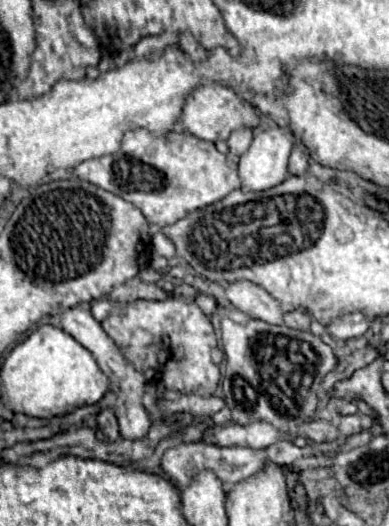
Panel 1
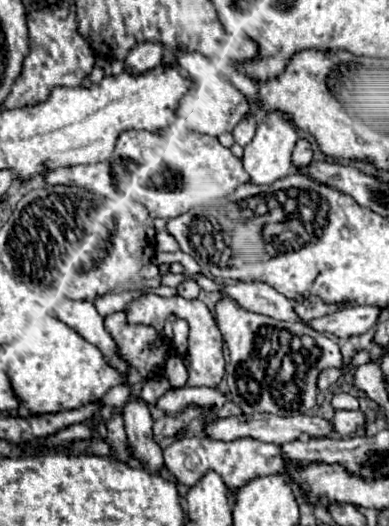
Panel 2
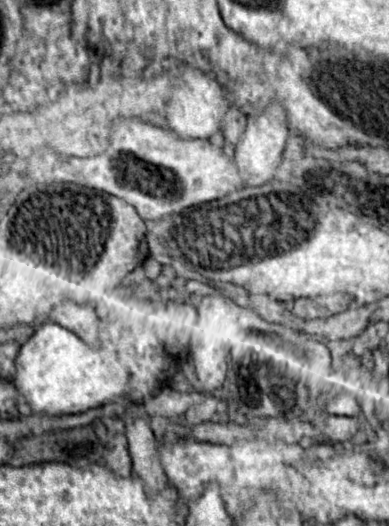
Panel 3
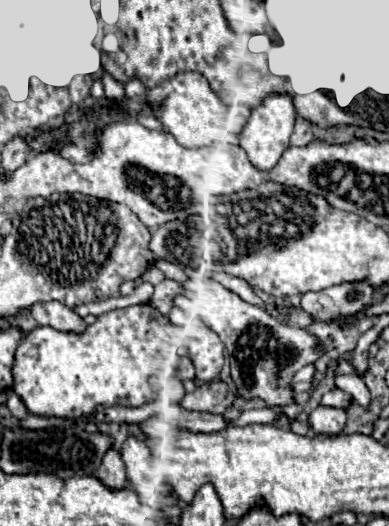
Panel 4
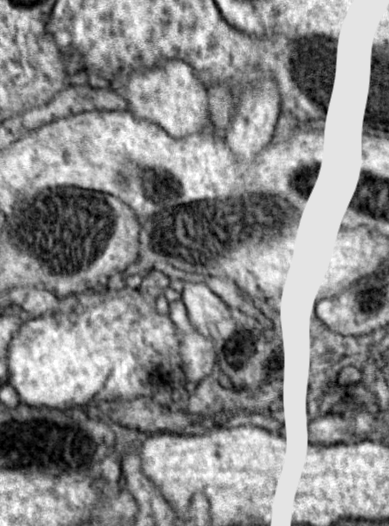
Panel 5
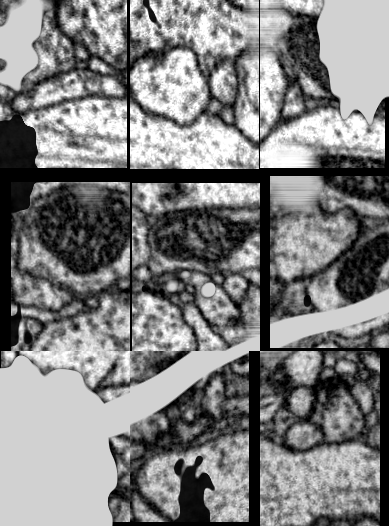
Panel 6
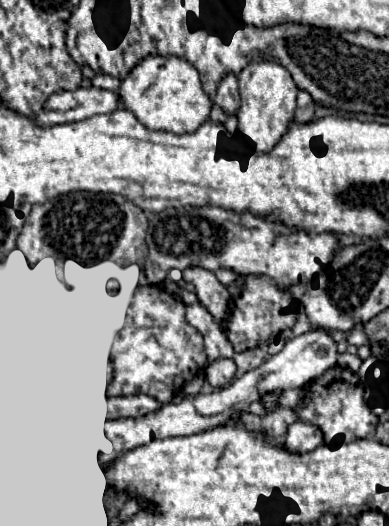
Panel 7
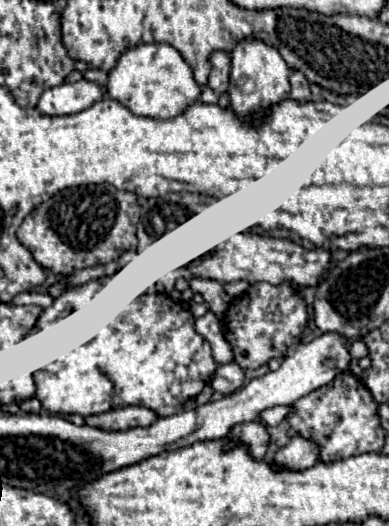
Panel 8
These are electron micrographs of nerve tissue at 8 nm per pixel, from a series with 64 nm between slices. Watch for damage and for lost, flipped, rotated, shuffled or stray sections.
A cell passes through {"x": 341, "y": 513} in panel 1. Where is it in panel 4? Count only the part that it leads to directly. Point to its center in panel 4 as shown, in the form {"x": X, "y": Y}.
{"x": 346, "y": 519}

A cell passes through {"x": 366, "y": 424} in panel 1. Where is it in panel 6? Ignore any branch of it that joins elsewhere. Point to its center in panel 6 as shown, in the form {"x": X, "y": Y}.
{"x": 304, "y": 435}

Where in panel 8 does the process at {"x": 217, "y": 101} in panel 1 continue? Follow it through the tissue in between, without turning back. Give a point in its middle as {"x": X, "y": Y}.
{"x": 154, "y": 81}

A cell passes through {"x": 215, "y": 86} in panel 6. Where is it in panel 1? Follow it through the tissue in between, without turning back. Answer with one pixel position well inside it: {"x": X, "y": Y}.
{"x": 240, "y": 144}

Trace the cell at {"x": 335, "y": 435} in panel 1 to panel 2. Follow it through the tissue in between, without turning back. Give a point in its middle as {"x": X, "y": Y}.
{"x": 267, "y": 428}

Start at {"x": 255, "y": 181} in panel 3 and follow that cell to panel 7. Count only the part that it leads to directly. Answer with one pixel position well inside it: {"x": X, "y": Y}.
{"x": 268, "y": 92}

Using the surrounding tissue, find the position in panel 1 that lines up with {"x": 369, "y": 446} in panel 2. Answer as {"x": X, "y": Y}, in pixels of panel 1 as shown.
{"x": 365, "y": 451}

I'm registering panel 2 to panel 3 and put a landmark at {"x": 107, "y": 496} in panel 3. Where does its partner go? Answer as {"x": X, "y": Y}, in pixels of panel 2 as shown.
{"x": 106, "y": 489}

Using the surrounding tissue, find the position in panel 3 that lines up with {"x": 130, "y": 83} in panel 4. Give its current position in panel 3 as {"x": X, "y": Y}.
{"x": 126, "y": 75}

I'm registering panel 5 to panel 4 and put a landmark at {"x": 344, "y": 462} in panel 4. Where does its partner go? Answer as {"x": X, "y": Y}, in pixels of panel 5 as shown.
{"x": 352, "y": 470}

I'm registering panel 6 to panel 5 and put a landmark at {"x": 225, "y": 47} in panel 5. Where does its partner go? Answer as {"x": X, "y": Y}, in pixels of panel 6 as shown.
{"x": 227, "y": 29}

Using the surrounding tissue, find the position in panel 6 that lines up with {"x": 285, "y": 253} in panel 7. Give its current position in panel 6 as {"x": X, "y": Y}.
{"x": 291, "y": 240}

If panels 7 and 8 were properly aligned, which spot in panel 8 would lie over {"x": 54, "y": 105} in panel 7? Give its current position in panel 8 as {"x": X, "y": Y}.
{"x": 50, "y": 99}

